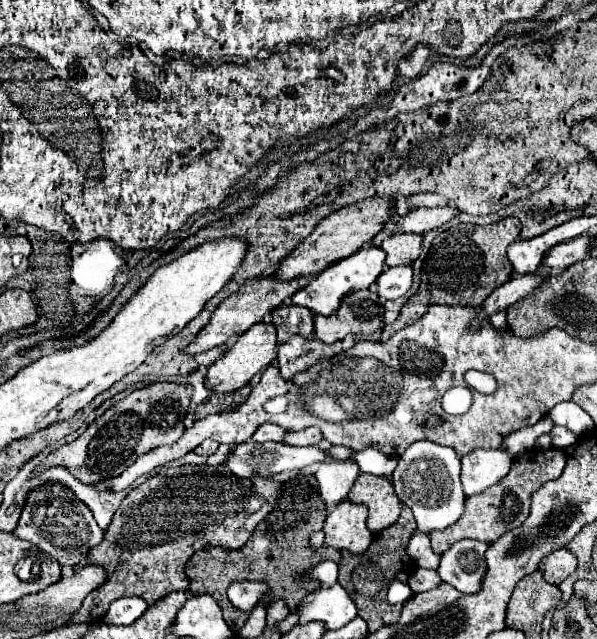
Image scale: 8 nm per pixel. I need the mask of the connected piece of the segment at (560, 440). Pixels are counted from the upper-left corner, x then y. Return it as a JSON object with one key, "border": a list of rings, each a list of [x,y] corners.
{"border":[[[554,426],[554,430],[550,432],[550,436],[552,436],[552,444],[554,444],[554,446],[570,448],[570,446],[576,444],[576,436],[574,436],[574,432],[566,430],[564,426]]]}

